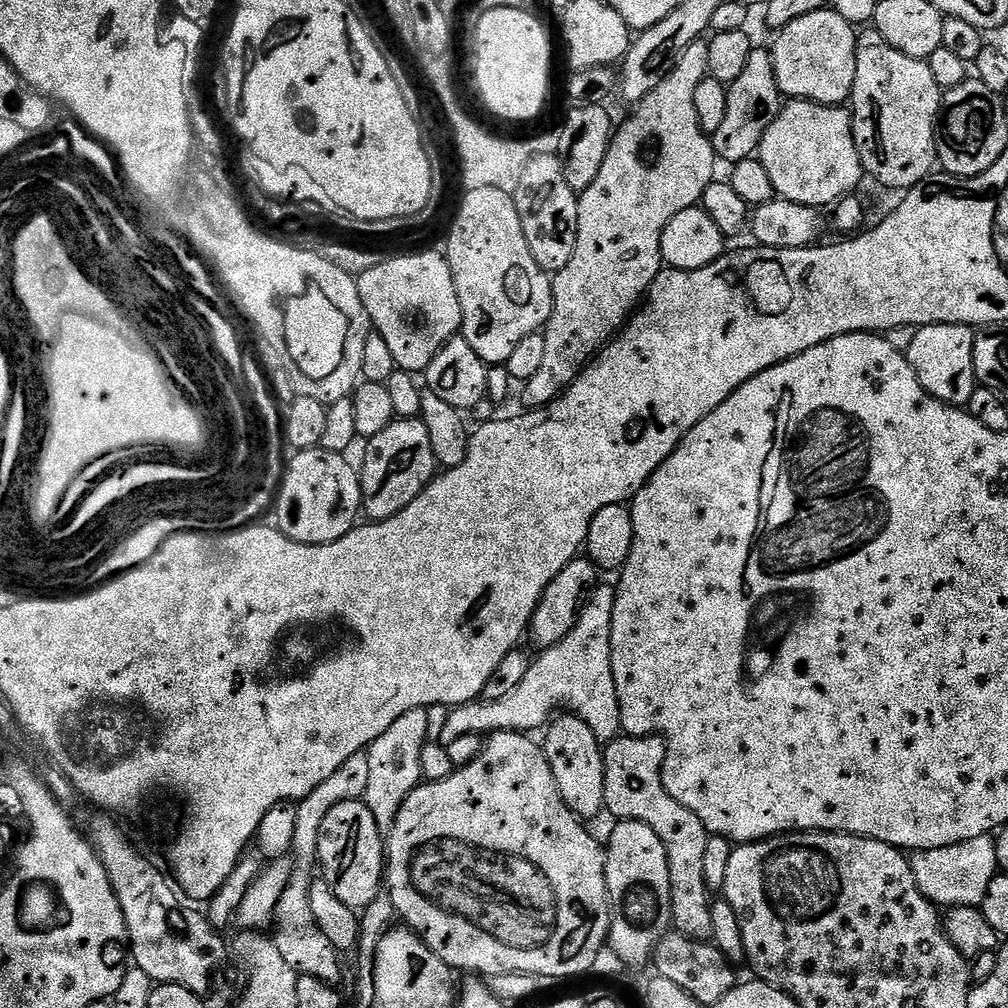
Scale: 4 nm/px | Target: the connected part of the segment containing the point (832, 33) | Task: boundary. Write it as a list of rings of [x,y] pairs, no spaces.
[[[831,7],[802,14],[790,26],[779,29],[777,36],[780,37],[770,51],[781,93],[794,100],[843,105],[852,95],[856,77],[857,35],[854,25]]]

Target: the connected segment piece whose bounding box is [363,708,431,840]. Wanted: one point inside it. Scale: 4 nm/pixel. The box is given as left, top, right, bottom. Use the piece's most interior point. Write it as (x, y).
(395, 757)

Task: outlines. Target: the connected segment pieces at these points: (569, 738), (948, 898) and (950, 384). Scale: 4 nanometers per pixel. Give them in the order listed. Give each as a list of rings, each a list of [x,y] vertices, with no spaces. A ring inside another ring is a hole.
[[[575,714],[557,715],[547,725],[544,734],[542,747],[550,762],[550,770],[554,770],[554,782],[558,786],[558,794],[562,794],[562,802],[566,802],[575,816],[591,822],[599,812],[605,811],[606,778],[601,740],[594,738],[594,730],[590,730],[587,722]]]
[[[991,835],[970,838],[970,842],[958,842],[954,846],[938,846],[938,850],[913,852],[910,859],[918,890],[922,890],[924,897],[941,910],[980,908],[986,890],[990,890],[990,882],[994,882],[1000,872],[998,850]]]
[[[931,324],[915,329],[912,341],[906,347],[906,355],[918,382],[936,400],[953,406],[966,406],[970,394],[978,386],[974,366],[974,342],[977,333],[967,324]]]

